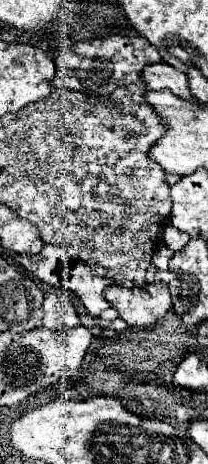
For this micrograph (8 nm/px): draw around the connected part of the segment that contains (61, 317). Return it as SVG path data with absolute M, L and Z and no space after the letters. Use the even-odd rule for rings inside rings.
M46 294L42 310L44 310L44 318L42 318L42 325L38 328L68 330L68 328L83 326L79 315L76 314L76 308L74 308L74 304L70 302L68 296Z

